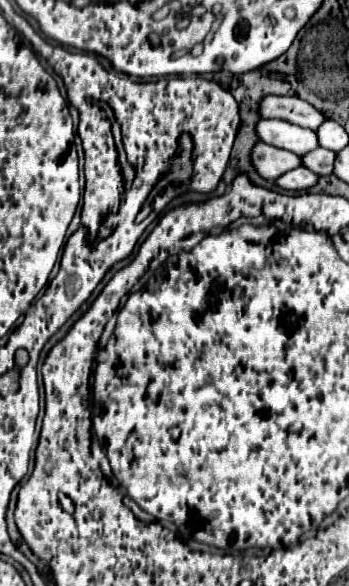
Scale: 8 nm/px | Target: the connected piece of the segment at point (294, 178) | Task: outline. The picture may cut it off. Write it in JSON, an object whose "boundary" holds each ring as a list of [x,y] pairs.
{"boundary":[[[297,167],[297,169],[291,169],[287,171],[285,175],[281,175],[275,185],[281,187],[281,189],[287,189],[287,191],[303,191],[303,189],[309,189],[317,183],[317,175],[313,171],[309,171],[307,167]]]}

